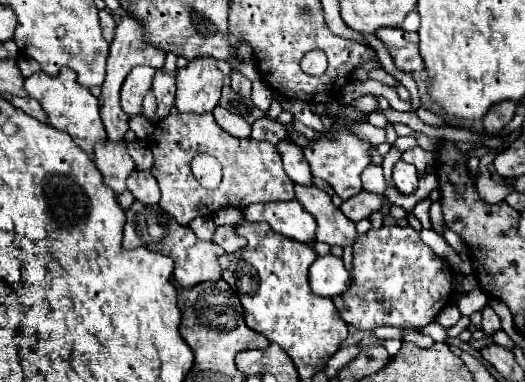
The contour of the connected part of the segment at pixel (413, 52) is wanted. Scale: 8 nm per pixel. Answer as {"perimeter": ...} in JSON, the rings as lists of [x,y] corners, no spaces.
{"perimeter":[[[385,27],[385,29],[377,31],[377,37],[389,49],[397,69],[413,73],[413,71],[421,71],[425,67],[425,63],[419,55],[419,35],[417,33],[407,33],[399,27]]]}

